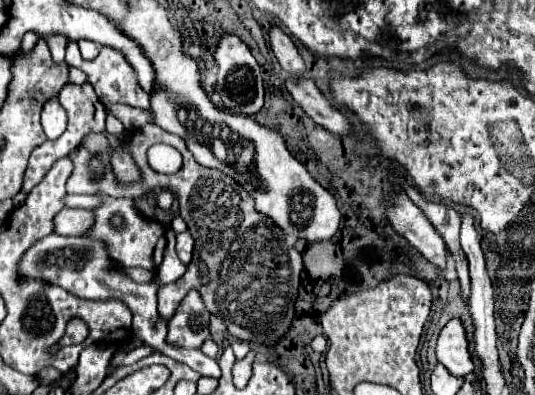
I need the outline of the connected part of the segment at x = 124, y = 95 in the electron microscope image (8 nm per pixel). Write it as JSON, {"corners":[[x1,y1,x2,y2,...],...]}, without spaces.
{"corners":[[69,40,66,48,65,62,88,75,88,79,90,79,96,95,98,95,98,99,100,99,104,105,108,105,108,103,124,103,124,105,142,107,142,109,148,109,148,107,150,107,150,95,140,87,138,77,136,77,136,71,128,65,126,57,124,57,118,49,102,47,100,53,98,53,98,57,88,61,81,57,77,42]]}

